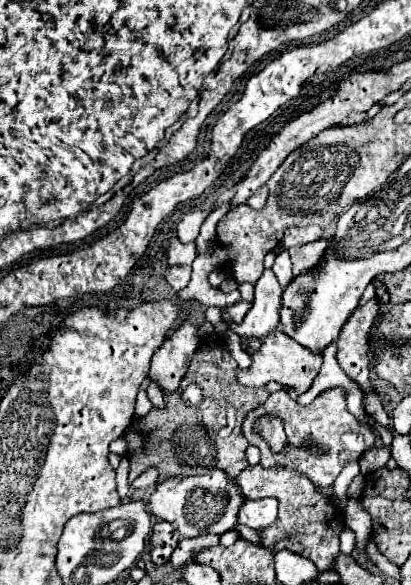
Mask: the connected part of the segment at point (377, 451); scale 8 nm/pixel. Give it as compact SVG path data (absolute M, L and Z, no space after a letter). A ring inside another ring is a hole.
M374 446L360 458L362 474L370 474L372 470L384 468L384 464L390 460L390 448L388 446Z

